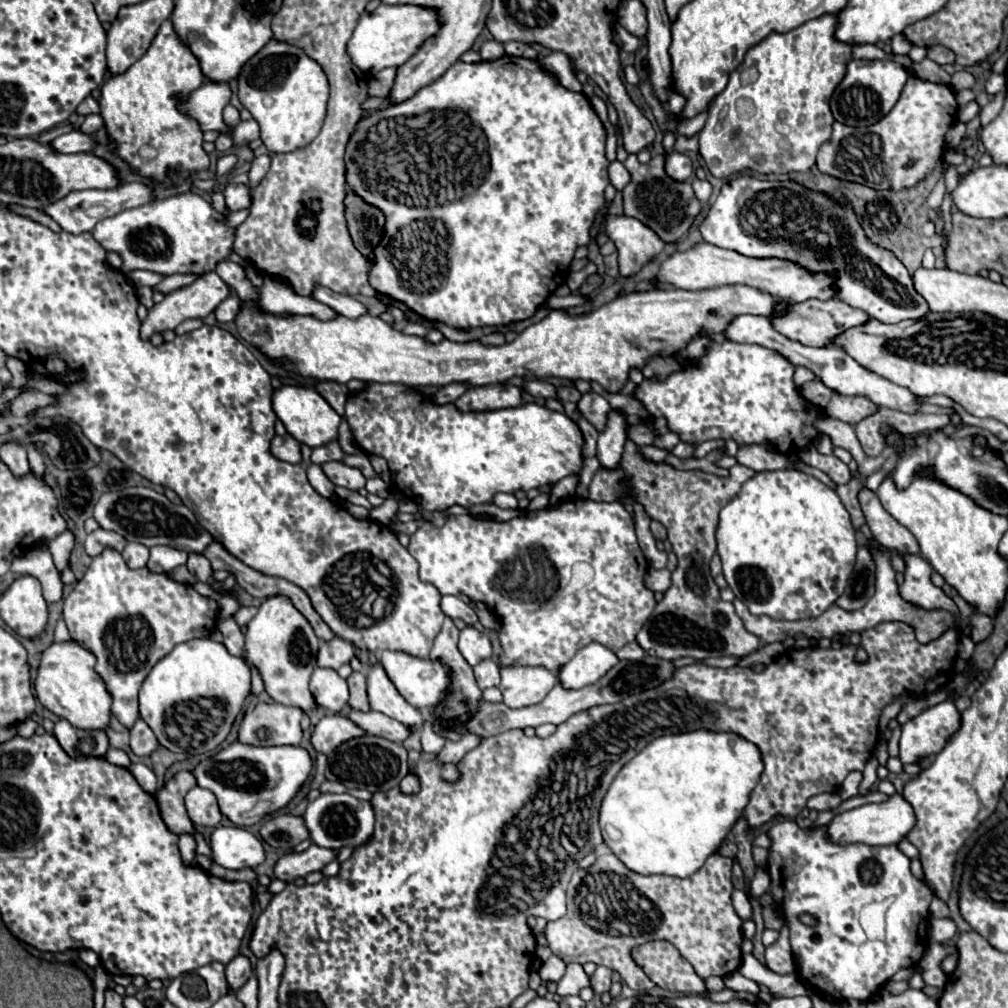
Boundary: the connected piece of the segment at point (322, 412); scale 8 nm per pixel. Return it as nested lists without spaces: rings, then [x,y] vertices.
[[[282,385],[282,389],[274,391],[272,397],[274,403],[274,411],[278,415],[278,419],[284,423],[286,431],[296,437],[300,443],[316,449],[322,445],[328,445],[332,441],[338,441],[338,427],[340,427],[340,415],[330,407],[330,403],[316,393],[314,389],[304,389],[304,387],[290,387],[290,385]]]

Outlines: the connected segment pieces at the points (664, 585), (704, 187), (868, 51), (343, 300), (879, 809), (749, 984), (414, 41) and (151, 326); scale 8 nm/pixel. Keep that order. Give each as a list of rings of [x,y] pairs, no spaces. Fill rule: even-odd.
[[[650,569],[644,577],[644,583],[650,591],[660,591],[664,593],[670,587],[670,571],[668,569]]]
[[[696,179],[696,181],[694,181],[694,191],[696,191],[696,195],[698,195],[698,197],[700,197],[700,201],[702,201],[702,210],[698,215],[701,217],[696,217],[693,226],[697,225],[699,218],[702,220],[709,198],[713,192],[713,188],[708,181],[698,181],[698,179]]]
[[[856,45],[852,49],[852,59],[886,59],[886,57],[892,59],[892,55],[886,55],[876,45]]]
[[[318,287],[312,297],[316,301],[332,307],[336,313],[340,313],[340,315],[344,315],[348,319],[358,319],[362,315],[368,315],[368,309],[360,301],[356,301],[354,297],[348,297],[348,295],[334,293],[334,291],[326,289],[326,287]]]
[[[892,795],[886,803],[866,803],[862,807],[842,811],[832,817],[828,827],[828,839],[836,845],[852,845],[852,843],[864,843],[864,845],[896,845],[900,839],[906,837],[906,833],[916,823],[912,807],[902,799],[902,795]]]
[[[734,971],[734,973],[728,975],[728,977],[724,977],[724,983],[726,983],[726,987],[732,989],[732,991],[744,991],[744,993],[754,995],[754,997],[756,997],[756,1003],[764,1003],[764,1001],[760,999],[760,995],[758,995],[758,983],[752,981],[752,979],[742,977],[738,971]]]
[[[380,5],[370,15],[360,15],[356,29],[348,41],[348,55],[360,71],[378,73],[386,67],[404,65],[424,45],[424,39],[436,35],[436,31],[440,31],[440,15],[432,7]]]
[[[210,271],[210,273],[202,275],[200,279],[196,279],[192,285],[180,287],[180,289],[168,293],[160,303],[156,303],[156,305],[148,311],[146,319],[144,319],[142,325],[140,325],[140,337],[142,337],[144,341],[148,341],[154,333],[174,331],[174,329],[176,329],[182,321],[186,321],[186,319],[204,319],[204,317],[206,317],[208,313],[212,313],[228,295],[230,295],[228,285],[226,285],[214,271]]]

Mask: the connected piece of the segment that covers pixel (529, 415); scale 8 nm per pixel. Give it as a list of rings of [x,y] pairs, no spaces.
[[[368,383],[368,387],[364,389],[364,393],[356,393],[354,397],[350,395],[346,401],[346,419],[350,423],[350,429],[354,433],[356,443],[360,445],[360,449],[364,453],[374,453],[374,455],[382,455],[388,461],[388,467],[396,473],[396,485],[394,491],[404,493],[406,497],[418,499],[420,503],[424,503],[424,511],[434,511],[434,509],[446,509],[450,505],[462,505],[462,507],[472,507],[472,505],[480,505],[480,503],[488,503],[492,501],[494,493],[502,491],[502,493],[514,493],[518,489],[522,491],[530,491],[534,487],[544,487],[544,485],[554,485],[560,479],[568,477],[568,475],[580,475],[584,469],[584,455],[582,455],[582,447],[584,447],[584,437],[580,427],[566,415],[566,413],[558,413],[558,411],[550,411],[542,405],[536,403],[526,403],[514,409],[498,409],[498,411],[470,411],[470,413],[462,413],[458,411],[454,405],[442,405],[436,407],[430,399],[426,399],[424,395],[404,387],[404,385],[394,385],[394,383]]]

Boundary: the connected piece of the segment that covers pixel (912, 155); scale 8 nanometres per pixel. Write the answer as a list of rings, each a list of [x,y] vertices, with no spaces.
[[[910,75],[892,111],[870,127],[834,123],[832,137],[820,147],[816,167],[842,181],[860,183],[876,191],[904,191],[932,175],[942,161],[944,135],[958,121],[958,103],[952,87]]]

